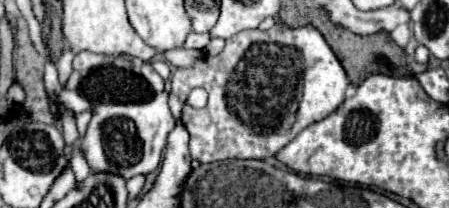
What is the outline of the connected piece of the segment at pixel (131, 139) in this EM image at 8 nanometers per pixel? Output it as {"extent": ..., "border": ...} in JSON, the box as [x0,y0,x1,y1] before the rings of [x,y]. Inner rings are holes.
{"extent":[60,91,176,181],"border":[[[64,91],[64,95],[60,97],[60,103],[64,107],[70,105],[70,109],[94,109],[92,119],[88,123],[88,129],[86,129],[84,137],[80,139],[80,151],[84,153],[92,173],[116,173],[116,175],[124,177],[126,181],[136,177],[136,175],[148,175],[148,173],[156,171],[160,157],[162,157],[162,149],[166,145],[166,137],[176,125],[172,111],[168,107],[168,93],[166,91],[156,93],[154,99],[150,99],[146,103],[98,103],[98,105],[92,105],[90,101],[84,101],[84,99],[78,99],[78,95],[72,91]]]}

